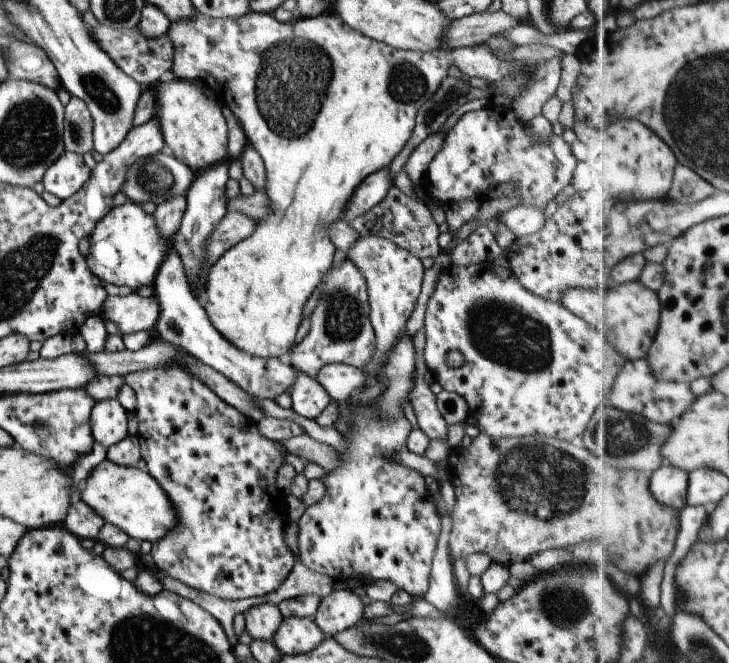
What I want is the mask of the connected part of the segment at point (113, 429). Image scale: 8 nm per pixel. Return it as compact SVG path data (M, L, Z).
M117 398L95 403L90 417L93 439L108 450L128 436L127 420L127 410Z

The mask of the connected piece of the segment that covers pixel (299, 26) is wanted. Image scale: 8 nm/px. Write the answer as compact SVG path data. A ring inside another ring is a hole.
M250 11L240 18L214 18L205 14L194 14L190 20L178 20L171 22L168 28L168 38L174 46L174 58L172 58L171 72L174 78L182 80L198 80L204 82L216 96L216 101L227 106L234 114L239 126L244 130L247 144L262 157L266 168L266 184L264 184L264 194L272 202L272 216L259 218L254 226L254 232L246 239L241 240L229 248L216 262L209 268L209 273L205 281L205 292L202 298L202 305L208 320L220 334L238 350L262 358L281 357L285 359L294 346L298 327L302 320L304 306L310 298L314 288L322 282L322 276L332 268L332 258L334 258L335 246L330 236L328 228L334 220L341 220L346 212L346 206L352 198L352 194L358 185L366 180L371 174L384 170L402 152L406 143L410 140L415 126L418 110L426 100L428 100L440 88L440 84L446 80L448 70L454 65L459 65L462 76L474 76L486 80L490 84L512 78L514 74L524 74L526 66L522 64L525 60L499 59L494 52L485 44L472 47L462 47L452 50L436 50L436 52L418 52L417 50L405 51L396 49L386 43L378 42L360 34L358 30L350 28L338 15L331 12L313 17L301 17L287 23L281 23L274 18L272 13L259 13Z

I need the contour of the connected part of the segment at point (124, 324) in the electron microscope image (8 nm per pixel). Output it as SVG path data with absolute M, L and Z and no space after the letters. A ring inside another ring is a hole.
M137 292L124 296L107 295L100 316L114 322L123 335L153 332L161 316L161 305L155 295L143 297Z

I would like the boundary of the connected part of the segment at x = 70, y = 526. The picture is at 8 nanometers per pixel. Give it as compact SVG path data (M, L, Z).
M79 501L68 508L68 514L66 514L62 526L70 534L74 534L82 540L96 541L98 532L104 526L104 523L104 520L90 506Z

